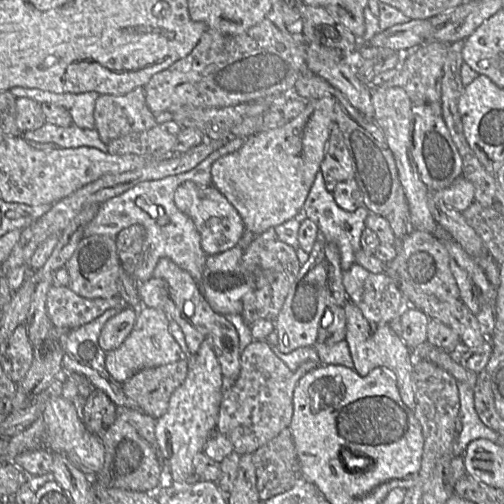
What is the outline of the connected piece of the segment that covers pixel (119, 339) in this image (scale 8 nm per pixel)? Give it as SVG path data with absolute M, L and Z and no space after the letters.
M124 307L104 325L98 338L99 347L106 353L117 349L134 328L139 311Z

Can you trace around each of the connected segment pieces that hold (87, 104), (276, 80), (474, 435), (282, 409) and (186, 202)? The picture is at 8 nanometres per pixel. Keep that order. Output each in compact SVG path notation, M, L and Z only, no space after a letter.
M15 87L11 93L18 98L29 98L40 104L53 104L66 108L73 125L82 129L94 128L94 109L100 96L97 92L54 93L36 88Z
M265 18L239 35L223 35L218 31L207 29L190 54L150 79L144 86L145 101L155 115L171 112L183 106L218 108L251 103L292 92L298 79L308 71L306 60L295 44L291 43L273 22Z
M458 383L460 414L456 437L453 443L454 455L463 459L468 444L475 440L489 440L502 443L501 436L483 424L474 405L474 393L468 384Z
M254 340L251 344L243 347L240 364L240 373L235 379L234 385L223 394L214 432L227 436L233 444L233 451L243 456L253 454L255 450L276 438L284 429L289 427L293 416L295 387L300 378L317 368L319 362L304 362L298 365L295 371L291 371L268 342Z
M194 182L182 183L174 193L177 208L189 216L201 237L201 248L207 256L227 251L238 245L246 231L241 216L227 198L214 186L199 187Z

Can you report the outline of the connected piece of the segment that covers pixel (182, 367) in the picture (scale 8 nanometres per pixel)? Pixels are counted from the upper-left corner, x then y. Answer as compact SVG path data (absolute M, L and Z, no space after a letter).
M188 356L167 365L142 369L123 384L123 391L141 410L158 419L167 411L174 391L185 381L188 369Z

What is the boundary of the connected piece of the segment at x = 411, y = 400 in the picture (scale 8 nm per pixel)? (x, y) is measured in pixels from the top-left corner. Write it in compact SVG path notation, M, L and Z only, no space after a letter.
M353 303L344 305L346 314L347 343L353 362L353 369L362 377L368 375L376 368L385 368L396 378L397 386L403 402L415 409L415 390L413 382L414 365L412 361L412 349L393 331L390 325L376 324L368 321L361 310Z

